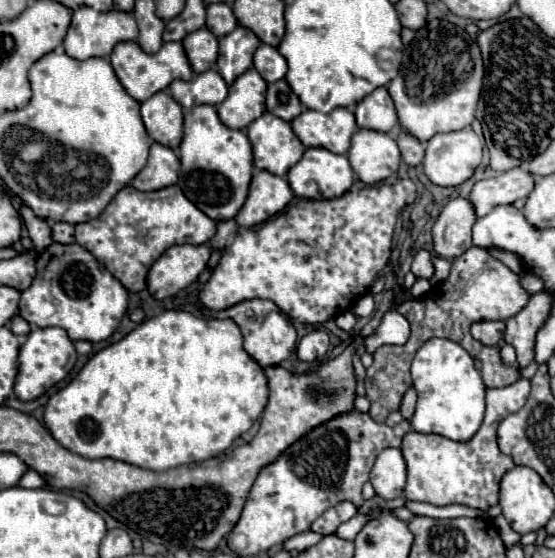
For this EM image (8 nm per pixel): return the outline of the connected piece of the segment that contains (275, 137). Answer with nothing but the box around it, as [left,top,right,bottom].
[247,113,305,177]

